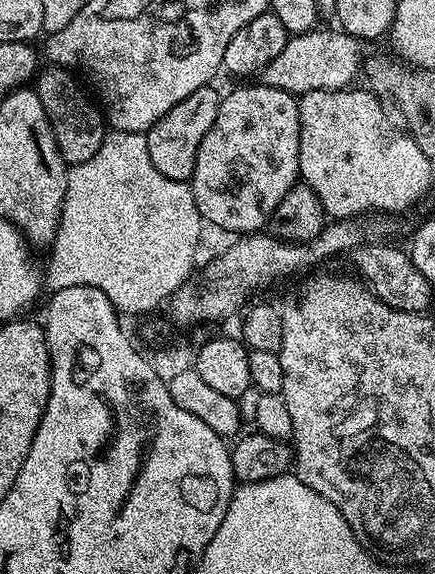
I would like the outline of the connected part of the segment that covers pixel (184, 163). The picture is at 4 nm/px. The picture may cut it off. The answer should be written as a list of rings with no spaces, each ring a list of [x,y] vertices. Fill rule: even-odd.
[[[212,84],[199,87],[199,91],[191,91],[187,99],[175,103],[159,123],[155,123],[145,134],[147,139],[147,152],[151,155],[151,163],[159,175],[167,175],[167,179],[176,181],[189,181],[195,171],[195,155],[199,155],[199,143],[203,143],[203,135],[211,131],[211,123],[215,123],[217,108],[221,102],[222,94],[213,90]]]

